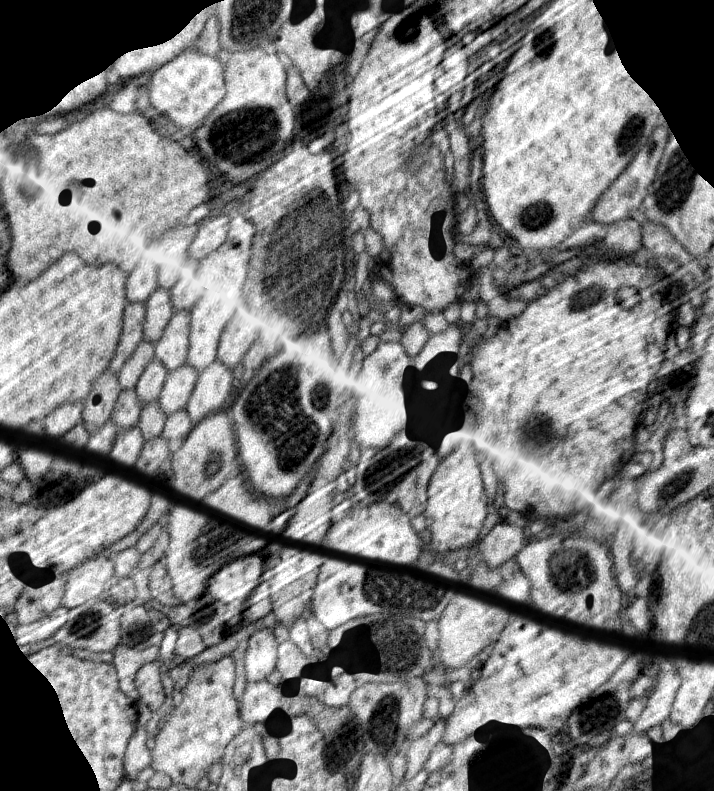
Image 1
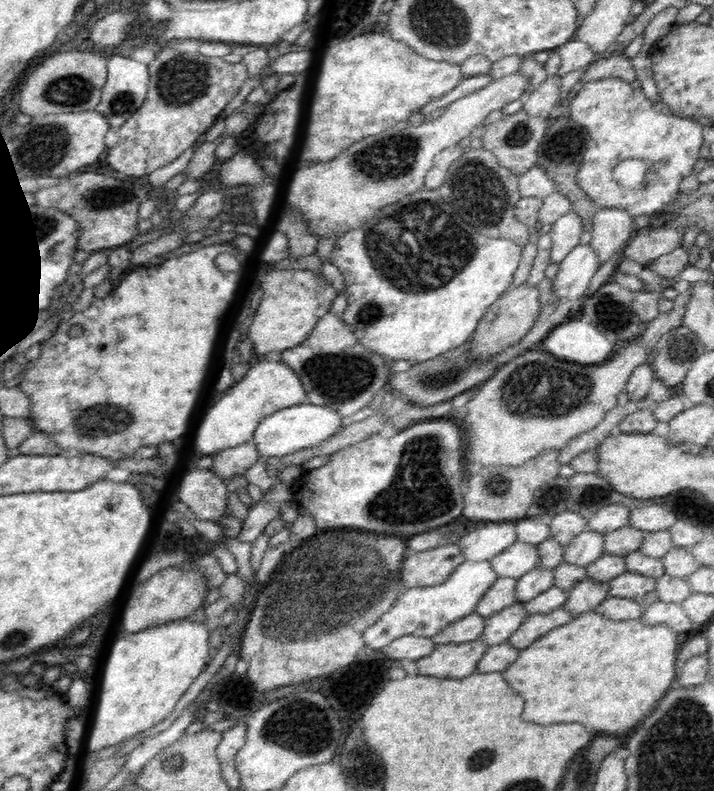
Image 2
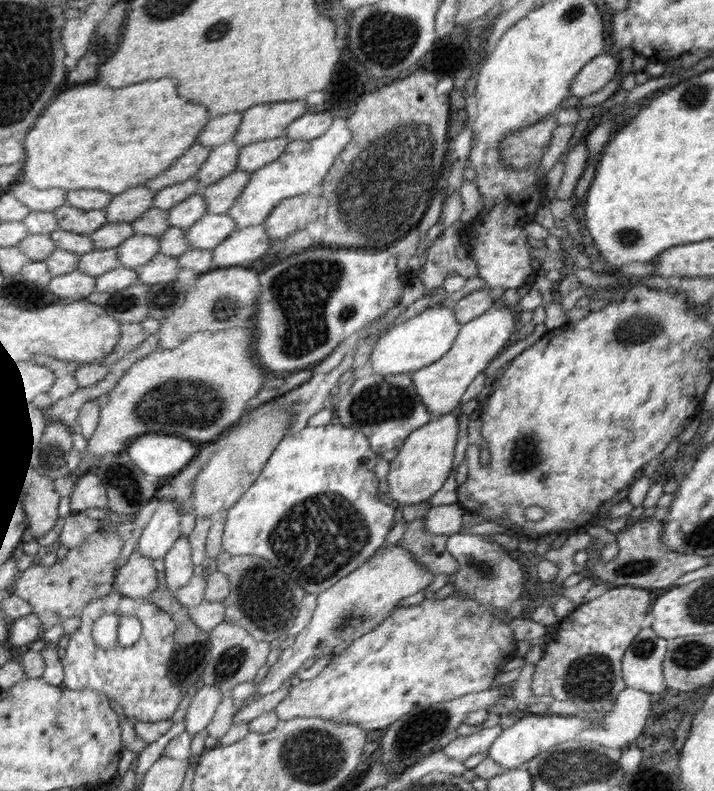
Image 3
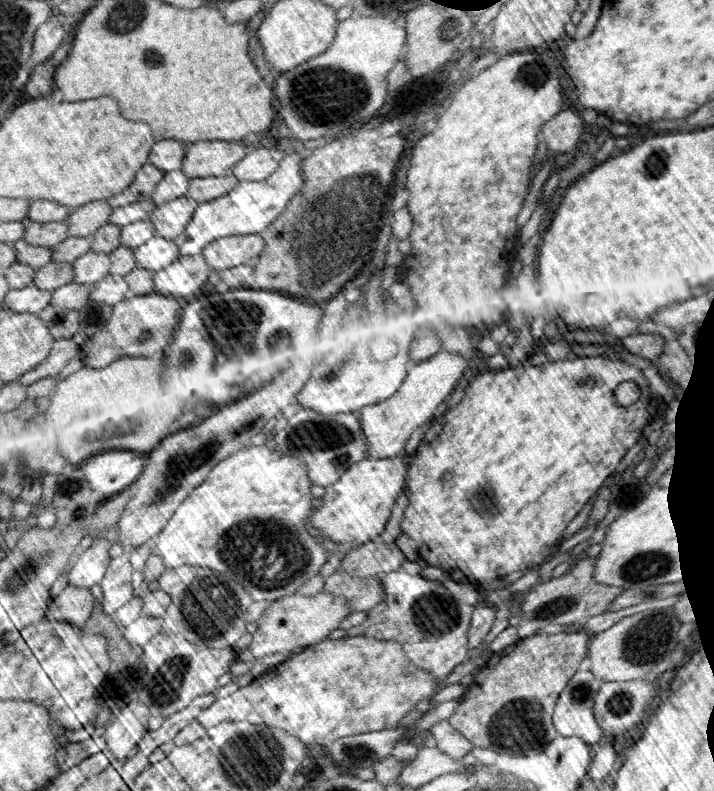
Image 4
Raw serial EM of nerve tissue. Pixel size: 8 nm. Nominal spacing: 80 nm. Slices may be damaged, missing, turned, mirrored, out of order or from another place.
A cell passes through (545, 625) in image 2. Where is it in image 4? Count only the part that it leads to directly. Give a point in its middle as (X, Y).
(147, 179)

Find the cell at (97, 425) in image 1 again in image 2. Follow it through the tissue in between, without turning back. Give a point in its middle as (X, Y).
(588, 592)

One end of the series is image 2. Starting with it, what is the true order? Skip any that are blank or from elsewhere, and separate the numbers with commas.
2, 3, 1, 4

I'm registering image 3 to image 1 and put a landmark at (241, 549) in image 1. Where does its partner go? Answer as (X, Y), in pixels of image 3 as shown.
(182, 429)

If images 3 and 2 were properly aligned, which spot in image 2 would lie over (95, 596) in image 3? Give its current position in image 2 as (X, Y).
(657, 207)

